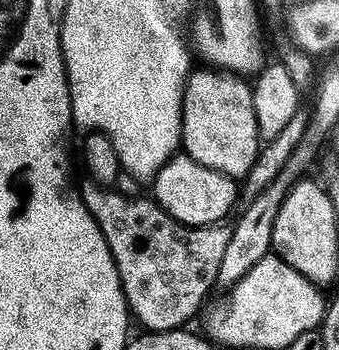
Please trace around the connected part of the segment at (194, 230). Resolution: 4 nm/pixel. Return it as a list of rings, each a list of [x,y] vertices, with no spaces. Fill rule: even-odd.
[[[98,184],[82,187],[85,208],[97,220],[101,232],[105,236],[105,244],[109,244],[109,252],[117,264],[119,279],[125,292],[127,309],[130,317],[143,325],[147,332],[161,330],[178,330],[186,327],[187,322],[203,306],[211,286],[218,280],[218,269],[222,256],[228,247],[232,227],[226,221],[215,222],[212,226],[186,226],[169,216],[159,207],[159,203],[150,197],[124,194],[119,188],[104,188]]]

